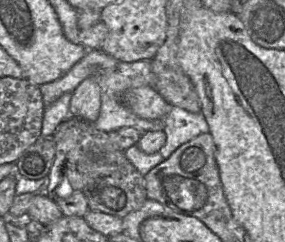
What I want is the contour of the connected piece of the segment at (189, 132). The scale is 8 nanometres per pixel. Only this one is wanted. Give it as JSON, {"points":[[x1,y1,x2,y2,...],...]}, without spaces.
{"points":[[171,106,164,119,166,141,159,153,167,159,180,145,202,133,209,132,209,126,201,112,192,113,180,107]]}

